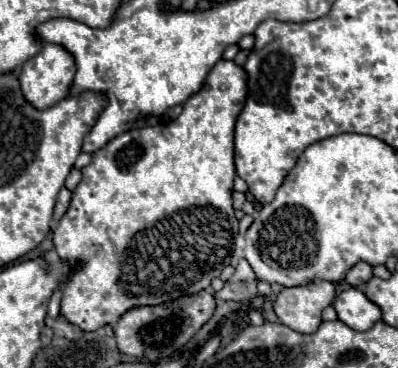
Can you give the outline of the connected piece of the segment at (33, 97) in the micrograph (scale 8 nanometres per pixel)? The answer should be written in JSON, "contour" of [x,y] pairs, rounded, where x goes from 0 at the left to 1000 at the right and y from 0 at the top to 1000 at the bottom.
{"contour":[[[116,117],[90,155],[80,155],[70,171],[60,171],[60,182],[45,188],[45,220],[60,269],[90,296],[126,296],[171,258],[171,236],[181,226],[186,193],[191,182],[181,149],[171,149],[171,139],[161,139],[161,128],[151,122]]]}

